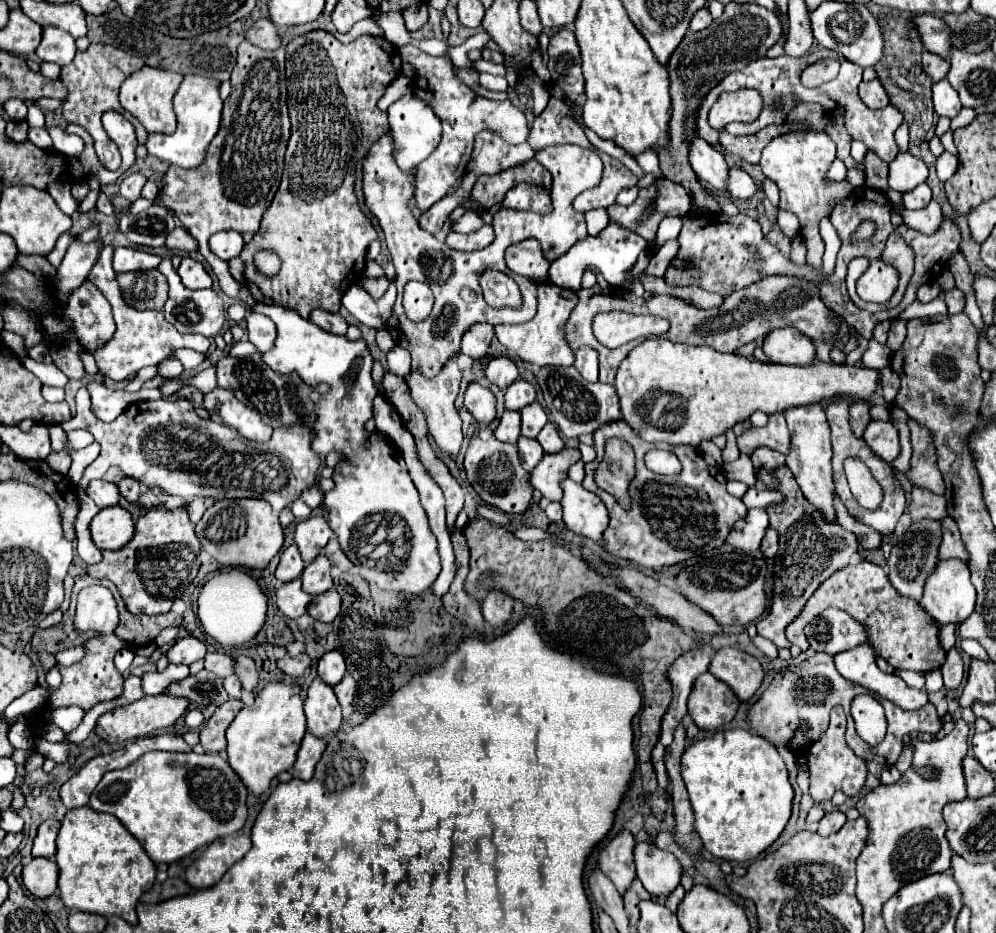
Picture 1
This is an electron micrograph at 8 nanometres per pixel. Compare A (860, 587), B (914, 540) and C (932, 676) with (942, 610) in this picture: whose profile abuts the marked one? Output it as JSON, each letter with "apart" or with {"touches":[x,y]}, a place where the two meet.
{"A":{"touches":[928,614]},"B":{"touches":[925,580]},"C":"apart"}

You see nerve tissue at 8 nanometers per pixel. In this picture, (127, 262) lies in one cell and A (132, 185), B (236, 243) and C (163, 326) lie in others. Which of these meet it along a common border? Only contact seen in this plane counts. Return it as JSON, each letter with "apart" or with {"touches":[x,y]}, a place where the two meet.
{"A":"apart","B":"apart","C":{"touches":[111,262]}}

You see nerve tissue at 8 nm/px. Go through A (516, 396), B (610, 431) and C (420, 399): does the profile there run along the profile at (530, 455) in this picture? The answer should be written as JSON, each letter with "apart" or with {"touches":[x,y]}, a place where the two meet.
{"A":"apart","B":"apart","C":"apart"}

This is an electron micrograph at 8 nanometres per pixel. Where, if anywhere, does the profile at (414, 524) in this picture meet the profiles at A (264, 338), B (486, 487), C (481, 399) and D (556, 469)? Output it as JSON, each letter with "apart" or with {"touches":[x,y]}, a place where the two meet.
{"A":{"touches":[275,329]},"B":"apart","C":"apart","D":"apart"}

